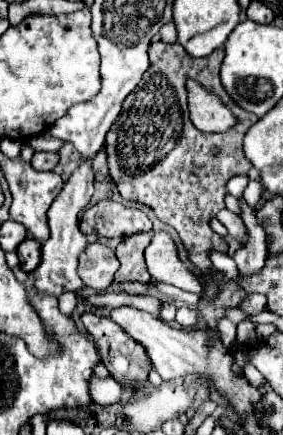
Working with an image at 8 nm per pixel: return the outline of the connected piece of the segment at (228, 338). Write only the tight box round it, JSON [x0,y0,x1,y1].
[218,318,236,348]

